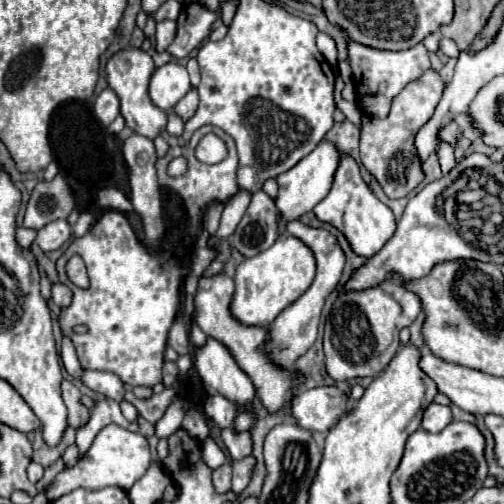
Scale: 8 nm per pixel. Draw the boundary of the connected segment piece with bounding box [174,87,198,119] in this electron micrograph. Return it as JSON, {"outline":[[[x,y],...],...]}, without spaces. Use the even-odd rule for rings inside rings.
{"outline":[[[192,87],[176,105],[174,105],[174,111],[182,117],[182,119],[188,119],[188,115],[192,115],[192,111],[196,111],[198,107],[198,93],[196,89]]]}

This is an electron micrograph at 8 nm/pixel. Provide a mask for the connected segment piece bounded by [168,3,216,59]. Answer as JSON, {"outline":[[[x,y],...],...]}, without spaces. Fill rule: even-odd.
{"outline":[[[188,3],[182,7],[178,17],[178,33],[168,47],[174,59],[186,59],[192,49],[196,49],[204,39],[208,39],[216,13],[208,11],[200,3]]]}

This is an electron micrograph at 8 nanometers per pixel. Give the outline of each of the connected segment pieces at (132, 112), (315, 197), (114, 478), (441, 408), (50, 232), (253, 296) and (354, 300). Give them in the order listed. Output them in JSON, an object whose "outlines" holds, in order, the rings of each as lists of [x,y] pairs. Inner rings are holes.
{"outlines":[[[[138,47],[120,49],[106,63],[106,79],[108,79],[108,85],[116,91],[118,99],[120,99],[120,113],[126,119],[126,127],[130,127],[134,133],[150,137],[150,139],[160,135],[166,127],[166,113],[160,107],[156,107],[148,95],[148,81],[150,81],[152,69],[154,69],[152,57]]],[[[320,143],[310,155],[306,155],[302,161],[298,161],[290,171],[278,175],[278,197],[276,197],[276,213],[282,221],[294,221],[300,219],[304,213],[312,211],[320,199],[330,191],[332,175],[338,167],[340,153],[330,143]]],[[[106,425],[94,439],[94,443],[90,445],[90,449],[78,457],[76,465],[72,467],[64,467],[56,479],[52,481],[50,489],[48,489],[48,501],[60,497],[60,495],[66,495],[68,491],[76,489],[76,487],[84,487],[84,489],[104,489],[104,487],[110,487],[110,485],[118,485],[122,489],[130,489],[144,473],[146,469],[150,467],[150,451],[148,451],[148,441],[138,435],[138,433],[132,433],[124,427],[118,427],[118,425]]],[[[432,403],[428,405],[428,409],[424,411],[424,419],[422,419],[422,427],[426,431],[442,431],[448,423],[452,421],[452,411],[448,405],[438,405],[438,403]]],[[[58,219],[38,231],[36,243],[40,245],[42,251],[54,251],[62,247],[70,239],[70,235],[72,235],[72,227],[64,219]]],[[[292,235],[280,237],[270,249],[238,265],[234,275],[236,293],[230,311],[244,325],[268,327],[276,319],[276,315],[284,311],[284,307],[294,303],[310,287],[314,273],[316,273],[316,259],[312,249],[298,237]]],[[[386,281],[374,289],[348,291],[338,295],[324,329],[324,355],[328,375],[334,381],[380,375],[400,347],[400,331],[412,325],[421,309],[420,297],[406,289],[406,285],[400,281]],[[394,301],[400,305],[402,313],[394,313]]]]}

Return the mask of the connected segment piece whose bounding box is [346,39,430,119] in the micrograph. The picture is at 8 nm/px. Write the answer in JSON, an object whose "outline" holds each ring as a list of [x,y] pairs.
{"outline":[[[346,39],[346,49],[348,49],[348,63],[352,67],[352,77],[356,83],[356,103],[364,115],[376,117],[376,119],[386,119],[392,99],[408,83],[416,81],[426,69],[430,69],[428,51],[422,43],[404,51],[384,51],[384,49],[366,47],[362,43]]]}

